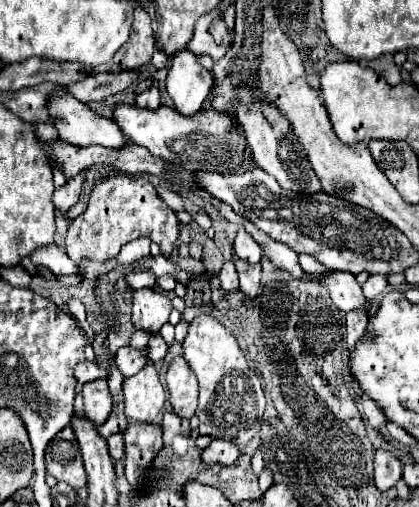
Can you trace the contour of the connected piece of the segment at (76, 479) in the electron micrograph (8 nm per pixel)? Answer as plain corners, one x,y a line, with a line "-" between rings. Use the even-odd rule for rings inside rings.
71,427
57,433
57,437
49,443
49,449
45,451
45,465
49,475
53,475
57,481
71,485
73,489
85,487
87,475
83,469
79,443

